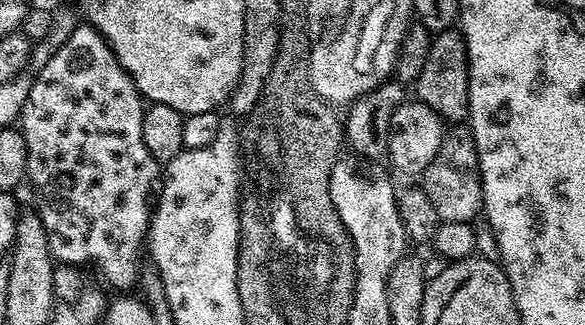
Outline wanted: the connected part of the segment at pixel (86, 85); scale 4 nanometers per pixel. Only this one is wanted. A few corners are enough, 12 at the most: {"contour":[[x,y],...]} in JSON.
{"contour":[[78,25],[28,92],[55,263],[139,285],[160,164],[144,99]]}

